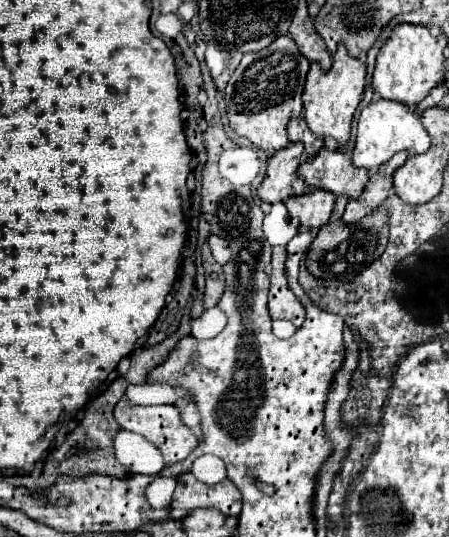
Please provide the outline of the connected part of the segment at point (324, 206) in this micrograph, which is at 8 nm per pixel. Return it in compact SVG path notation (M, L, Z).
M310 189L310 193L304 193L300 197L290 197L286 201L286 207L290 217L296 219L300 227L320 229L330 219L334 199L336 197L332 193L326 193L322 189Z

